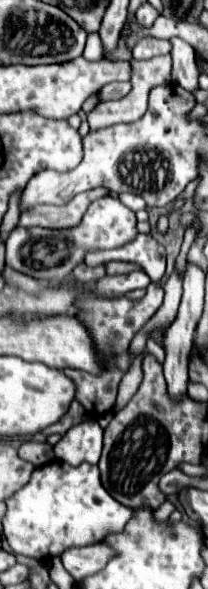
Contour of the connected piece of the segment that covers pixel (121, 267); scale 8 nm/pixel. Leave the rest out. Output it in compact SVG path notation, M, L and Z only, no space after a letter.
M108 262L106 268L108 268L108 274L126 274L132 270L142 270L138 264L126 264L126 262Z

